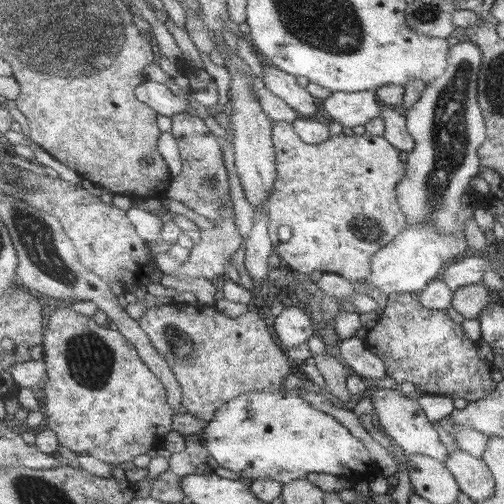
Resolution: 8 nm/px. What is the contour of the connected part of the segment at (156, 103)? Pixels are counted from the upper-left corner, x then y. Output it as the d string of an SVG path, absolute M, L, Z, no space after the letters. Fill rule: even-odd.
M146 81L135 88L137 100L153 108L159 115L173 119L176 115L190 111L193 102L190 98L179 98L165 84Z

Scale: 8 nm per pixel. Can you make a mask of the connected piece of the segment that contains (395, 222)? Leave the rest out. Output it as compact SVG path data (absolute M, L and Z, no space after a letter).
M274 122L274 146L277 156L279 177L275 181L275 189L265 203L270 215L271 224L289 226L293 230L293 238L289 242L279 242L275 246L275 256L280 256L301 277L320 270L324 273L337 273L351 280L353 284L361 284L361 290L373 296L384 309L389 302L385 291L369 289L365 282L371 276L371 258L385 246L391 244L408 227L407 216L398 202L398 182L407 174L406 165L401 160L401 151L390 144L384 136L366 132L361 136L332 136L321 145L305 143L295 129L293 123Z

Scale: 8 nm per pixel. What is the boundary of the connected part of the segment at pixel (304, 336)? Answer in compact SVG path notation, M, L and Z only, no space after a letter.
M288 304L275 318L273 326L275 336L287 350L306 344L313 334L318 333L318 327L308 313Z

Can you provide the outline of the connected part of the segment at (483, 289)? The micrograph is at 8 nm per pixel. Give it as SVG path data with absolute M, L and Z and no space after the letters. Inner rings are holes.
M482 283L462 286L453 292L453 308L465 319L477 319L491 304L489 289Z

